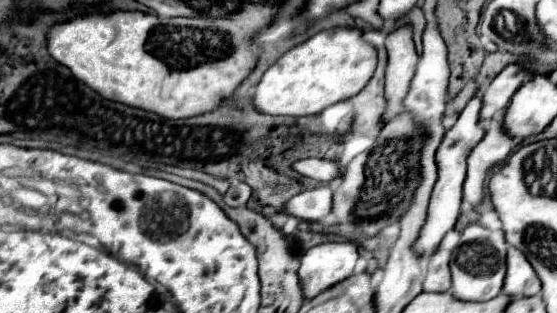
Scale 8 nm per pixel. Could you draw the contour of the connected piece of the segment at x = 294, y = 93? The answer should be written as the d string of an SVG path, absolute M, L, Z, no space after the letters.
M328 29L286 51L260 79L252 105L264 115L304 117L350 99L368 83L376 69L376 49L362 39L360 29Z

